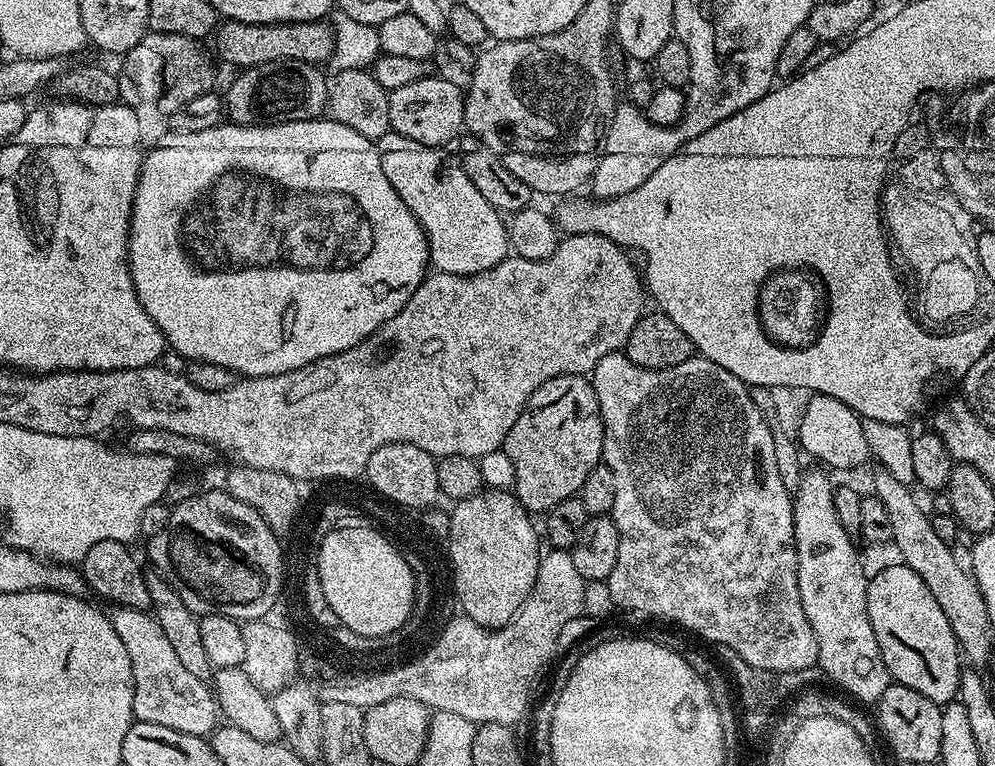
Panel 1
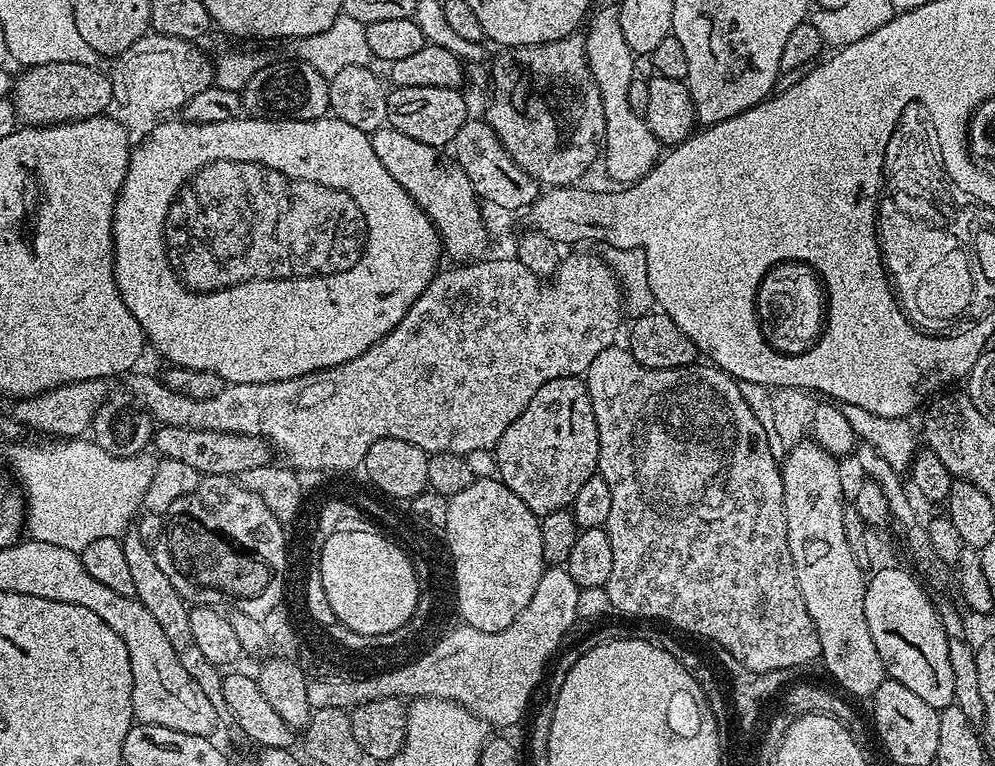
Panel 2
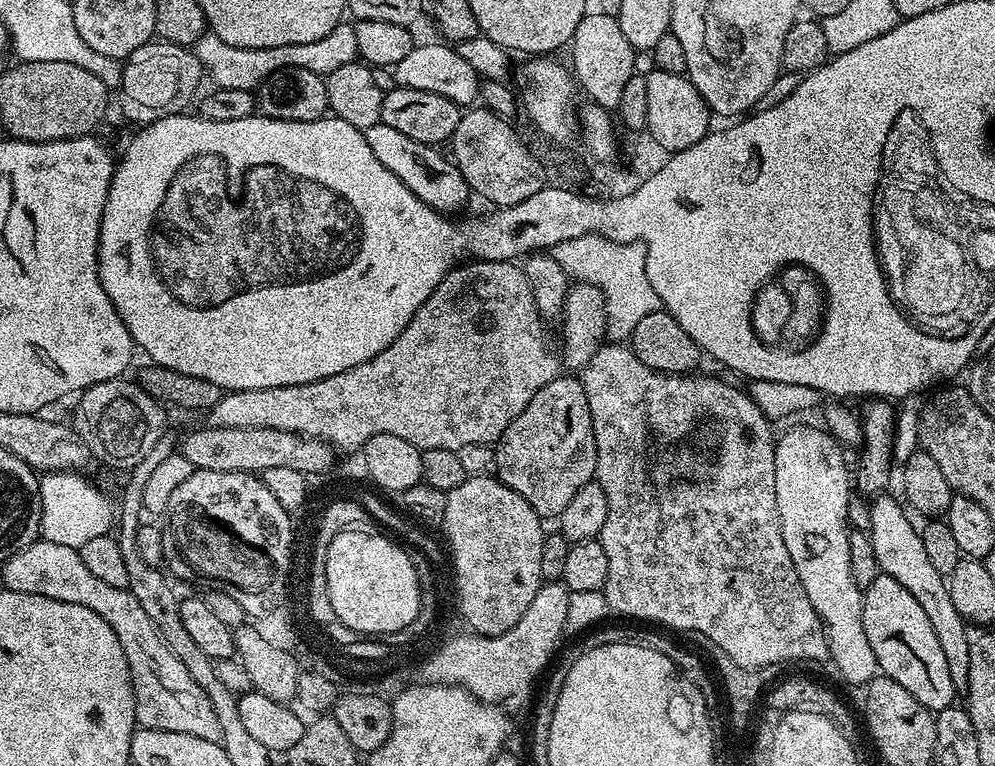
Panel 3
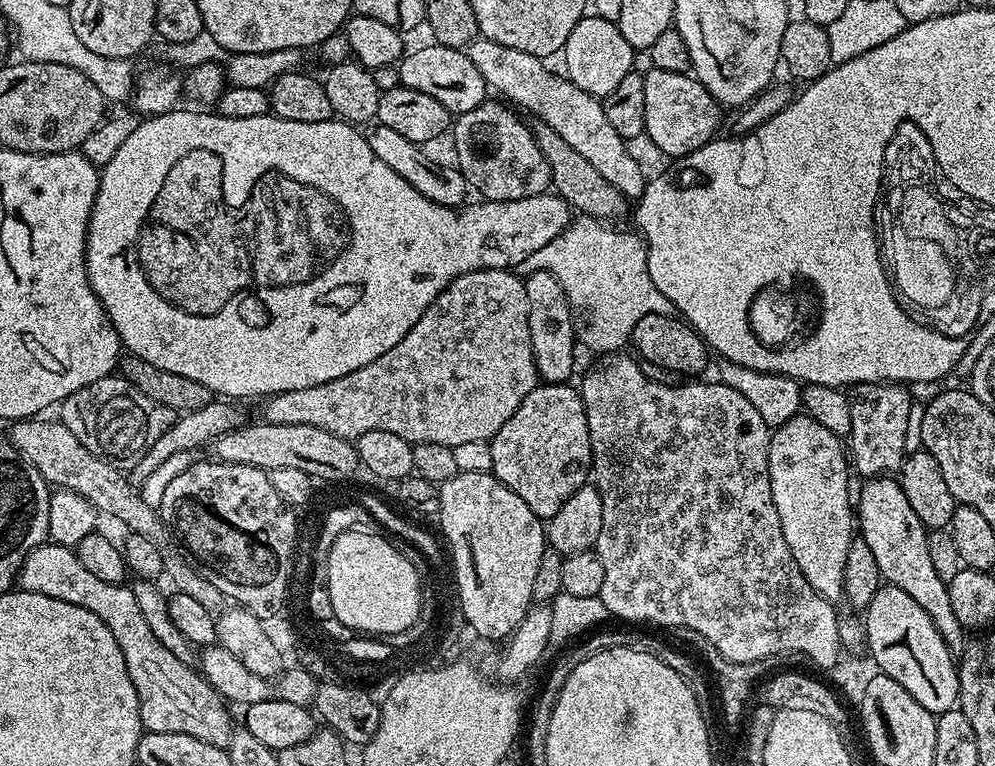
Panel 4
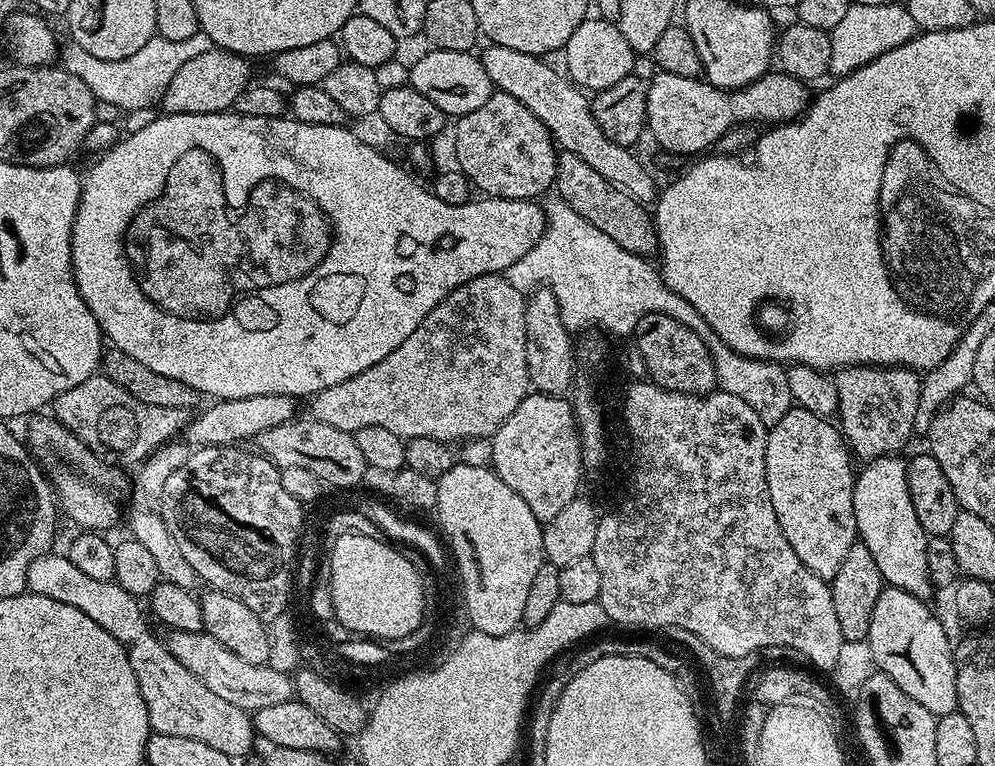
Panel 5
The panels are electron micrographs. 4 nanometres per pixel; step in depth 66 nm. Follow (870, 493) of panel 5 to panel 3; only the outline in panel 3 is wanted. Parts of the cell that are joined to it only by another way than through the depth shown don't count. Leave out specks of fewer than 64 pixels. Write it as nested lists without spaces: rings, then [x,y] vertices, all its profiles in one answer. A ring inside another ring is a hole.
[[[881,494],[871,501],[872,509],[868,512],[869,526],[867,525],[866,531],[872,537],[874,558],[881,573],[894,578],[894,582],[906,586],[906,590],[914,594],[918,606],[926,610],[926,618],[930,618],[930,626],[933,627],[934,634],[942,646],[942,654],[946,657],[946,667],[950,669],[952,685],[956,687],[957,693],[967,693],[972,645],[970,635],[968,636],[970,624],[958,614],[958,609],[950,598],[949,581],[940,576],[938,570],[934,570],[934,565],[926,554],[926,546],[920,537],[921,529],[912,525],[911,518],[904,513],[905,505],[897,500],[892,494]]]

